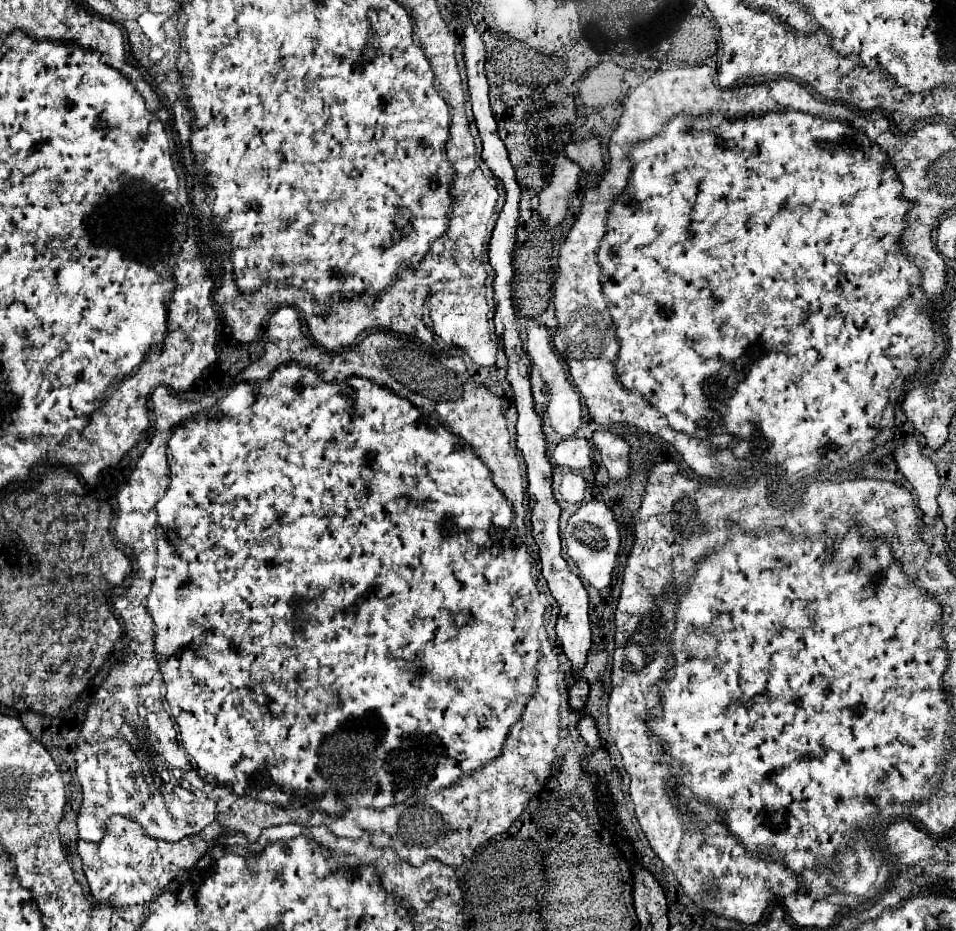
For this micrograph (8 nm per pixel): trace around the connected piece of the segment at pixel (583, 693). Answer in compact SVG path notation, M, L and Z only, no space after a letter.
M579 677L579 679L569 687L569 691L567 691L567 695L569 695L569 707L571 707L573 711L581 711L581 709L585 707L587 693L589 693L589 683L587 683L583 677Z

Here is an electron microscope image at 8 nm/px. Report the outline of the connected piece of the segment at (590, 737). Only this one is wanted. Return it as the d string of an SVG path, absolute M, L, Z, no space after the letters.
M583 717L579 721L579 733L581 737L587 741L587 745L591 749L597 749L599 747L599 735L597 735L597 727L595 727L595 721L591 717Z

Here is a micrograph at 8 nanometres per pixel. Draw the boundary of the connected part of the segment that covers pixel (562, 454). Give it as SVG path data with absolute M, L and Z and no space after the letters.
M569 437L563 439L551 453L551 459L571 471L581 471L591 465L591 447L587 439Z

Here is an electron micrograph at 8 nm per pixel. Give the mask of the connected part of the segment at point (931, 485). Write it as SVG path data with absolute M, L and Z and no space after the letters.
M907 435L893 451L899 471L913 485L917 505L923 511L925 525L933 525L939 515L937 493L939 493L939 475L931 459L921 455L921 445L913 435Z

